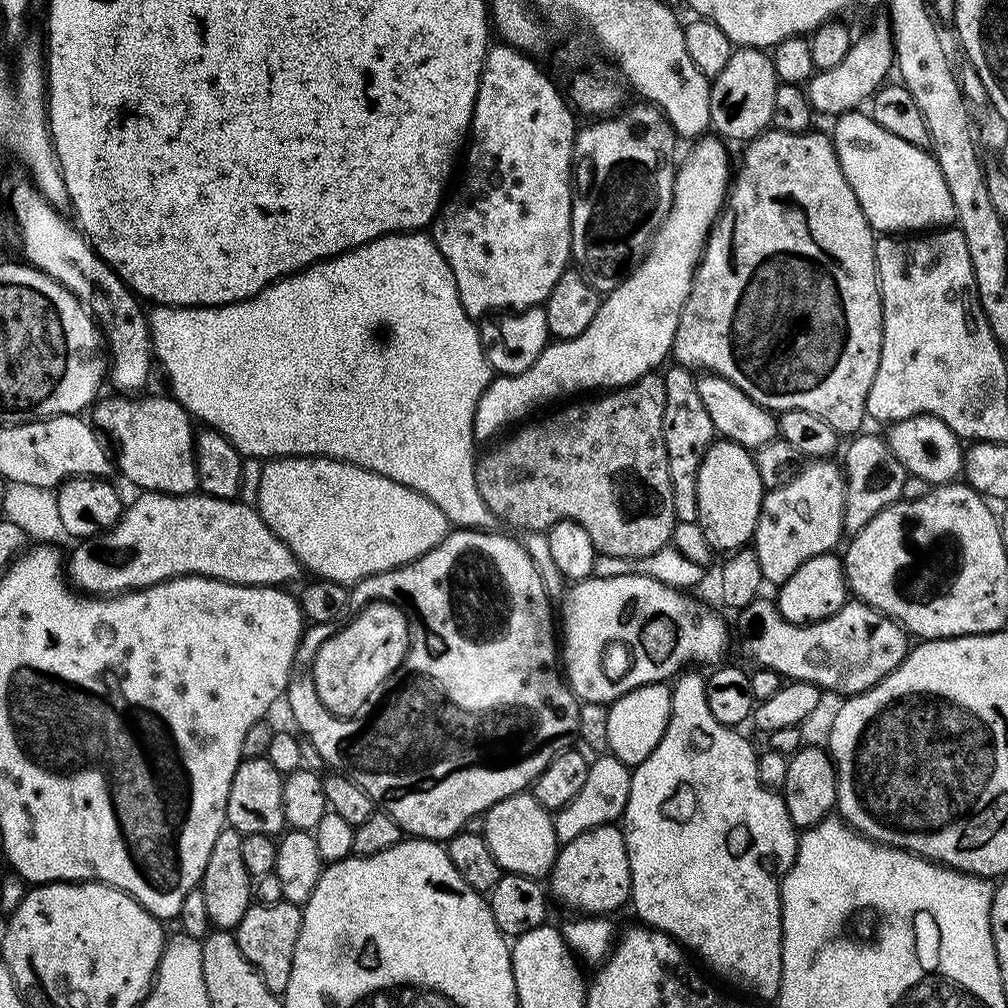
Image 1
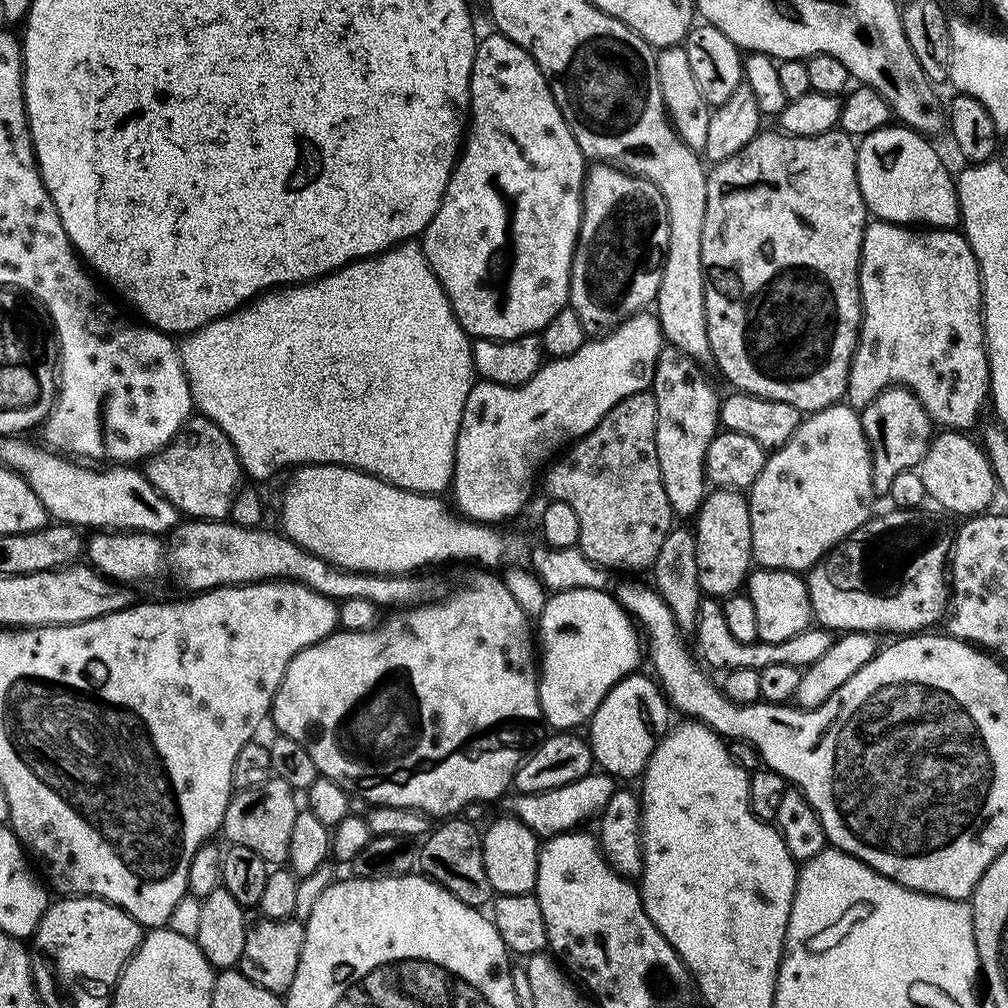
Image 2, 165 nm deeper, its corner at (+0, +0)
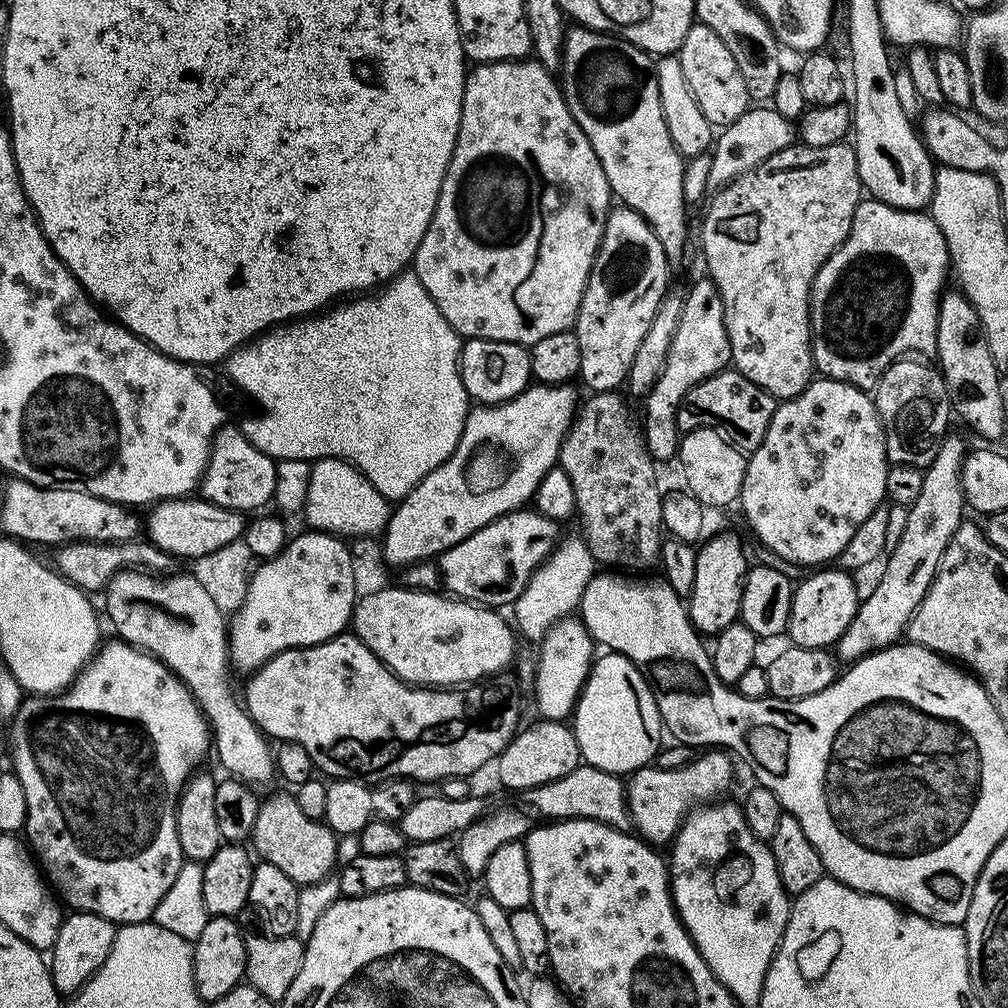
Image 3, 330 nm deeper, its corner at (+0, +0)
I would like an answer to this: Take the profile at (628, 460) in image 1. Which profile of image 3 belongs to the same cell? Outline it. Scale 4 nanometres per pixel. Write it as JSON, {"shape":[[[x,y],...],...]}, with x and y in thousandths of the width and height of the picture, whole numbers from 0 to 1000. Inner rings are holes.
{"shape":[[[614,388],[592,389],[574,402],[567,425],[556,443],[554,463],[562,468],[569,484],[571,508],[579,523],[577,534],[583,539],[592,561],[607,565],[639,565],[655,554],[657,539],[657,484],[651,481],[651,464],[634,424],[623,422],[623,401]]]}

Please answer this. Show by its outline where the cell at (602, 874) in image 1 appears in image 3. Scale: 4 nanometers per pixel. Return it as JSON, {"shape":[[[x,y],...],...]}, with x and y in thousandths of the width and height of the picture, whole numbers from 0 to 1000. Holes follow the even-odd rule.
{"shape":[[[698,744],[690,753],[675,763],[655,763],[640,760],[626,767],[621,774],[623,806],[627,809],[627,821],[640,837],[666,838],[679,811],[688,800],[709,795],[726,778],[727,751],[718,744]]]}

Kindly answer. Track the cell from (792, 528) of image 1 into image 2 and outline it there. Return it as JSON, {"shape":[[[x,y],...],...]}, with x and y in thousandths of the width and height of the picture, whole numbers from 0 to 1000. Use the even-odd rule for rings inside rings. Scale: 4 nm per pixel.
{"shape":[[[834,399],[799,412],[794,418],[792,427],[788,427],[788,431],[784,436],[775,444],[769,445],[759,455],[756,462],[756,470],[752,470],[752,474],[746,479],[746,483],[741,485],[740,491],[742,493],[742,505],[744,506],[747,557],[754,563],[771,563],[777,567],[793,567],[798,569],[809,563],[830,540],[835,539],[840,532],[847,530],[847,526],[851,526],[857,521],[867,508],[867,505],[865,505],[865,495],[867,495],[865,487],[865,447],[861,445],[861,436],[855,427],[853,409],[842,403],[839,399]]]}

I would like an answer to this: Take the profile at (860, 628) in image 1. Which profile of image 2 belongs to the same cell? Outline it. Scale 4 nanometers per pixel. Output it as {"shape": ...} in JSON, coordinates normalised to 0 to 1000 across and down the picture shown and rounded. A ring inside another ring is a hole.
{"shape":[[[698,593],[695,594],[692,601],[688,634],[690,634],[691,643],[689,643],[689,646],[692,648],[693,654],[703,664],[754,664],[756,661],[765,661],[767,657],[784,657],[784,661],[792,661],[797,665],[802,660],[812,657],[812,653],[815,653],[815,649],[819,649],[819,645],[825,639],[827,631],[826,628],[813,621],[803,621],[800,626],[788,629],[788,633],[780,633],[780,637],[772,637],[771,639],[732,637],[732,633],[728,633],[728,629],[724,629],[724,625],[720,625],[720,613],[718,612],[715,596],[710,593]]]}

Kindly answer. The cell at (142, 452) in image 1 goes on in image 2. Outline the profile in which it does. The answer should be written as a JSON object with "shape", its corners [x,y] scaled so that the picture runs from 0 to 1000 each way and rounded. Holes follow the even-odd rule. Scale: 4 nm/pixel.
{"shape":[[[198,415],[194,421],[194,452],[163,451],[167,450],[155,450],[146,457],[145,471],[148,478],[174,502],[176,509],[183,511],[184,508],[187,514],[222,516],[235,487],[236,469],[234,445],[226,438],[226,432],[209,417]]]}

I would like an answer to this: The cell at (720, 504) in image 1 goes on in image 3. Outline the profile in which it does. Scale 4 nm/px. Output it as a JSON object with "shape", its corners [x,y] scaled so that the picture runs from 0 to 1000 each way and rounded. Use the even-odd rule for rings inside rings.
{"shape":[[[722,528],[715,532],[704,532],[693,541],[688,562],[688,581],[686,589],[681,592],[687,620],[691,627],[702,633],[709,632],[710,628],[720,625],[720,621],[734,615],[738,572],[744,563],[744,557],[738,553],[738,544],[732,533],[725,532]]]}

